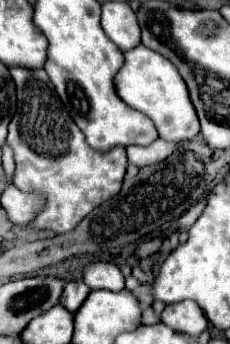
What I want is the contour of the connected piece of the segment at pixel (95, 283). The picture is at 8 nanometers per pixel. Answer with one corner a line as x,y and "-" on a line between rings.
95,261
83,267
83,281
91,289
109,289
109,291
121,291
123,285
123,275
115,263
103,263

